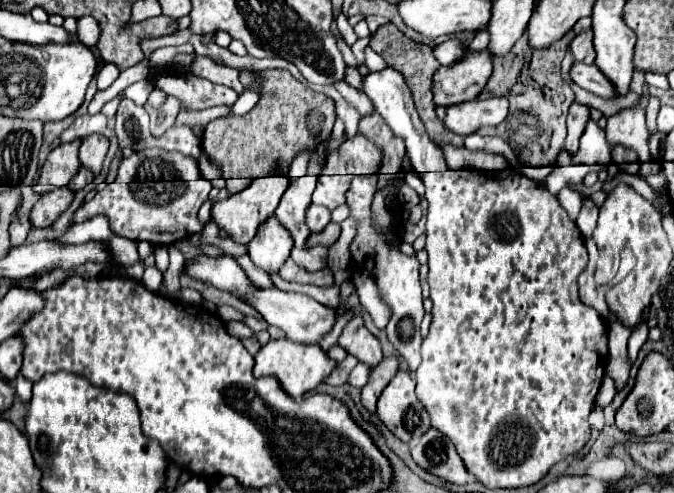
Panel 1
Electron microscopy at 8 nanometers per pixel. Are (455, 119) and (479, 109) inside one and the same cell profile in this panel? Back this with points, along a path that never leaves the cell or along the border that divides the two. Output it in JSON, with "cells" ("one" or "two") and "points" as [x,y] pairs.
{"cells":"one","points":[[467,115]]}

